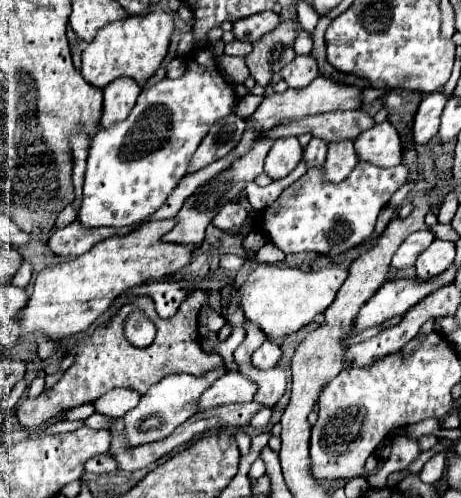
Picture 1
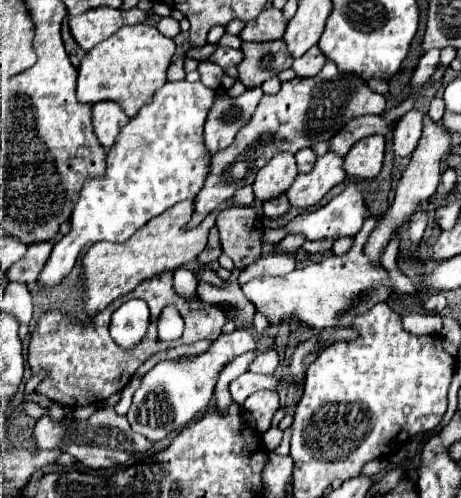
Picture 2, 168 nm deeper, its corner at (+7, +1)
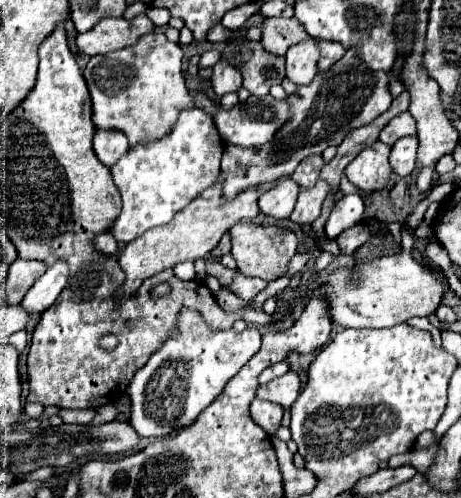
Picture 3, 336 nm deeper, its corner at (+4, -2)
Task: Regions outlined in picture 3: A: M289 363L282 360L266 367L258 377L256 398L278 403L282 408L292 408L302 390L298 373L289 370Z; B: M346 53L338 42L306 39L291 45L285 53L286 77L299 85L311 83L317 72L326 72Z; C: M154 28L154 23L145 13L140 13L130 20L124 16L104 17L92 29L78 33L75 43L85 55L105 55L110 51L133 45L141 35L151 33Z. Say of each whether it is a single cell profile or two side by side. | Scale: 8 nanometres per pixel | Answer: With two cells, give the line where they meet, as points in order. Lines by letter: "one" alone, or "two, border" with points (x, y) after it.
A: two, border (288, 369), (276, 378), (259, 384)
B: two, border (318, 40), (316, 43), (319, 50), (316, 62), (317, 71)
C: one

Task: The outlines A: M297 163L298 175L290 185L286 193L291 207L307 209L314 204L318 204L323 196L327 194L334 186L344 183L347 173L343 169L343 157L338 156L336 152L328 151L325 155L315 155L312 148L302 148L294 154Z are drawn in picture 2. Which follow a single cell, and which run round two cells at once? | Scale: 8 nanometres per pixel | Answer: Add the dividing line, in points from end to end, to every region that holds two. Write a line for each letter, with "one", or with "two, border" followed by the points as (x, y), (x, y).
A: two, border (318, 156), (310, 171), (298, 173)

